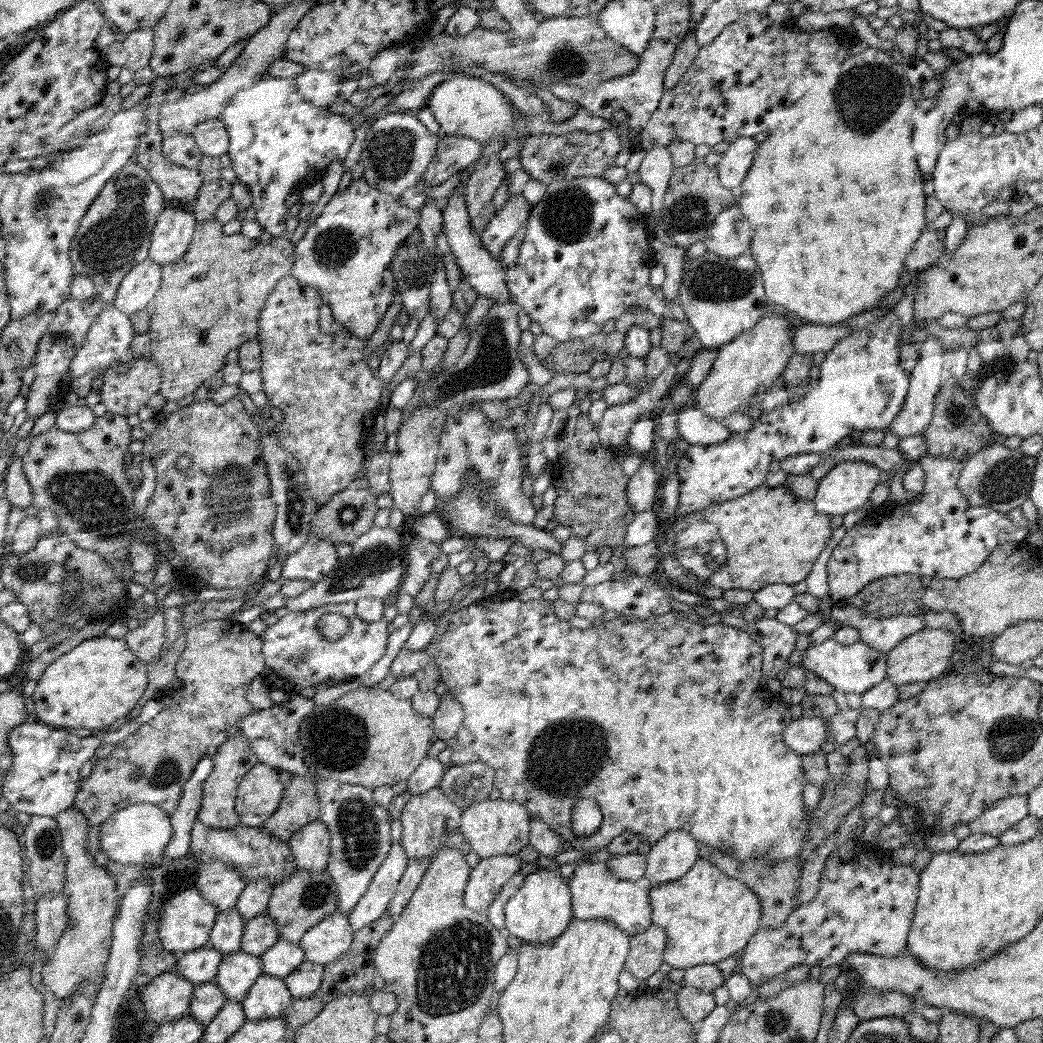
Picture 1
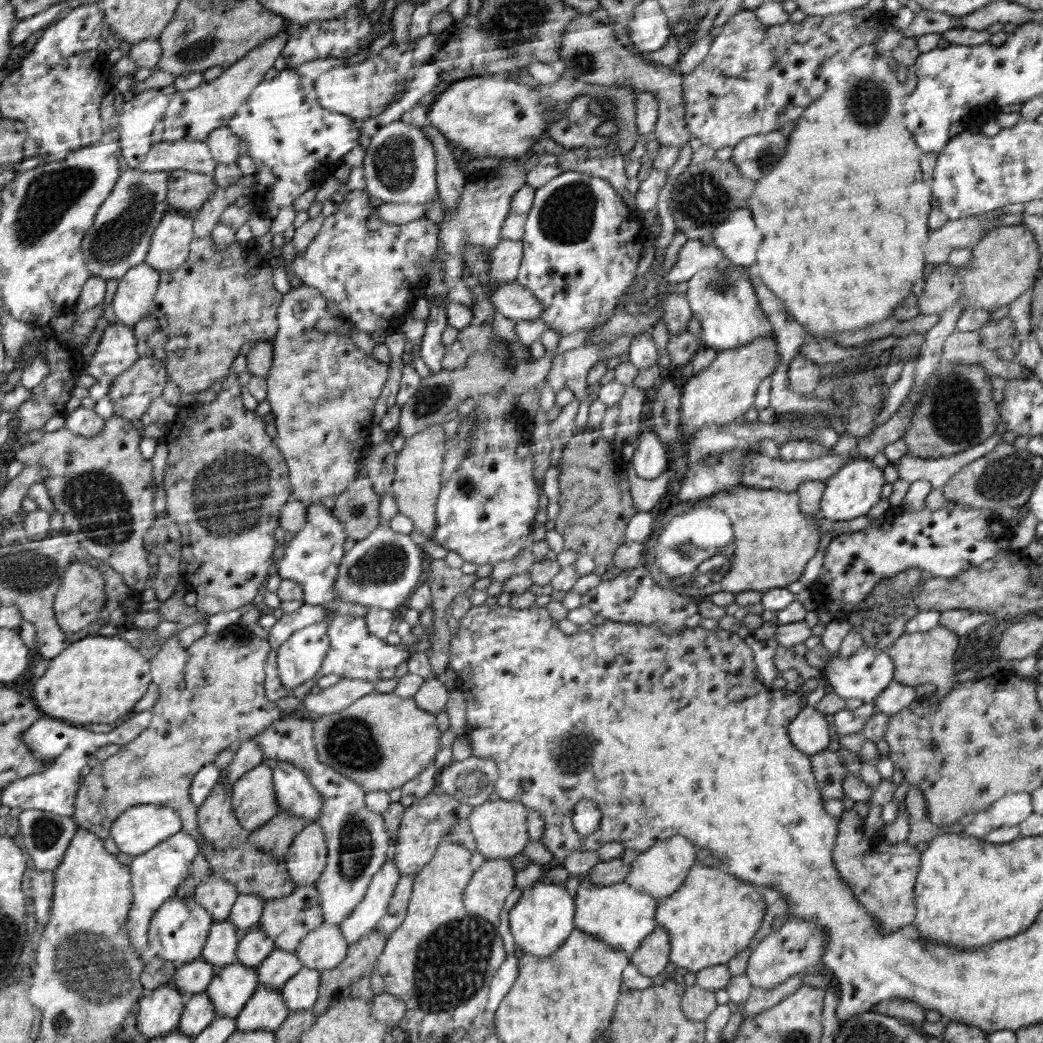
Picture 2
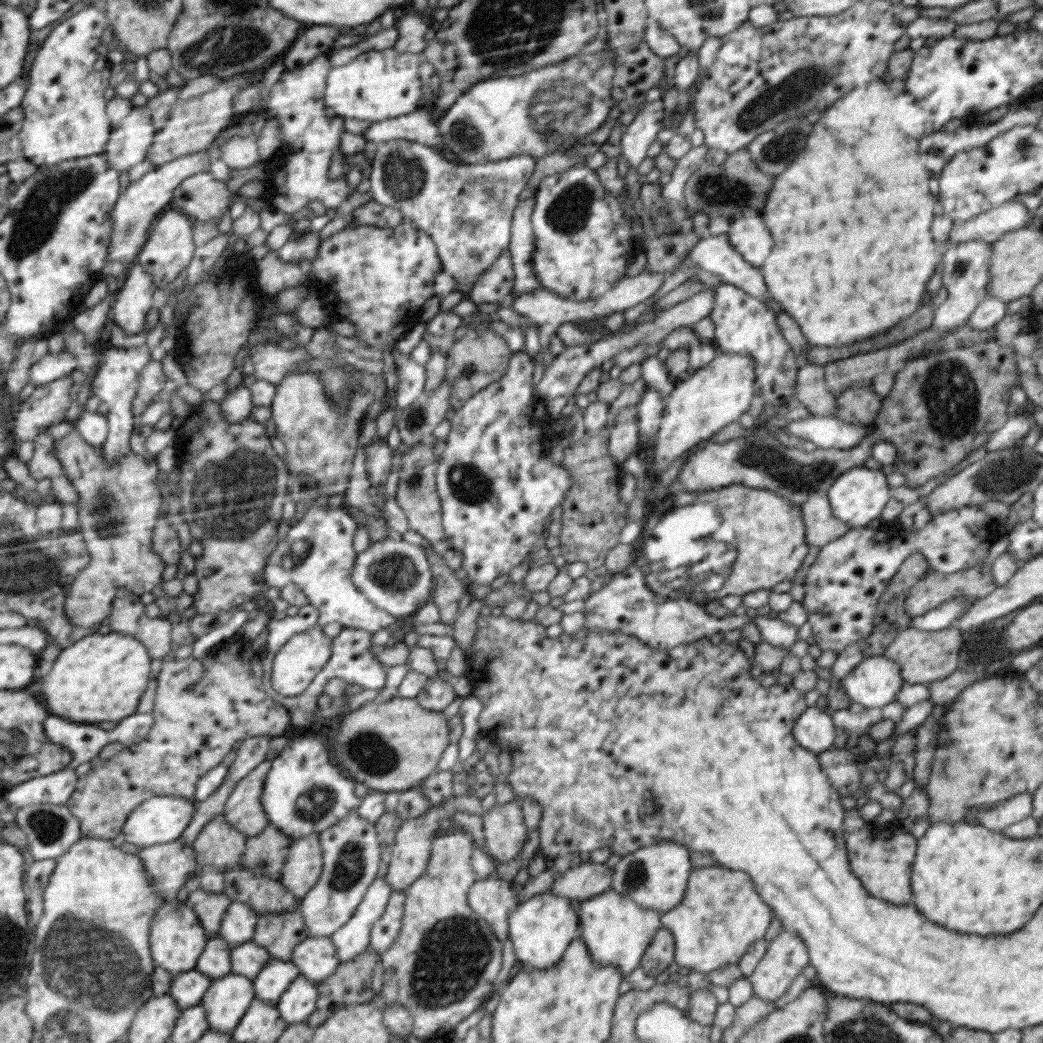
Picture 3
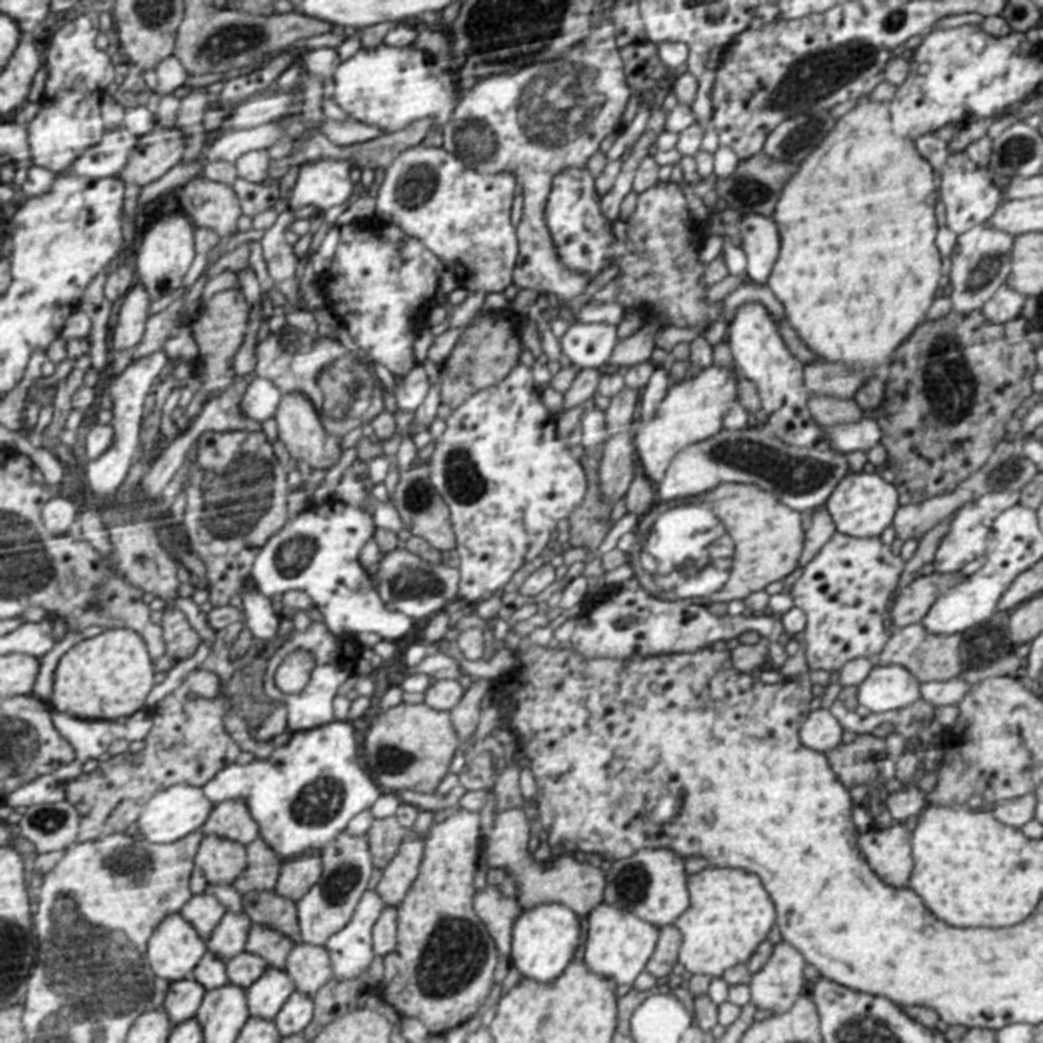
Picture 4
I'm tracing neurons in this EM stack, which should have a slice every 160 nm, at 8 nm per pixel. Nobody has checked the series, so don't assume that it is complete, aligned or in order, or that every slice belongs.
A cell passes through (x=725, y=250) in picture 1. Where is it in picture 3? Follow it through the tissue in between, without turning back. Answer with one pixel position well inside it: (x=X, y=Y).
(x=746, y=234)

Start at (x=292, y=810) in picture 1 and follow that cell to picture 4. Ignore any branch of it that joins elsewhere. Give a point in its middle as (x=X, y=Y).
(x=264, y=870)

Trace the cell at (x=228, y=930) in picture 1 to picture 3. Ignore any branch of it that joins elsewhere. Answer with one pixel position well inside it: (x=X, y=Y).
(x=215, y=962)

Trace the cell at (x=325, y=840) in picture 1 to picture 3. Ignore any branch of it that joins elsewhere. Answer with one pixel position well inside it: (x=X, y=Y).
(x=304, y=864)

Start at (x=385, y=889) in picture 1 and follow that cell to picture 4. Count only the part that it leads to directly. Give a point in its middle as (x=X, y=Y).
(x=352, y=948)

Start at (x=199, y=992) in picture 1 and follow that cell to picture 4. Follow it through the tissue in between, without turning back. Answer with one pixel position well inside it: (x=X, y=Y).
(x=187, y=1036)

